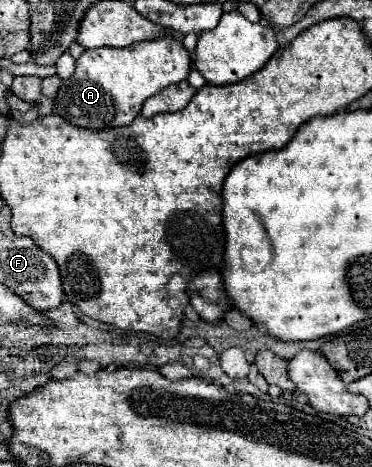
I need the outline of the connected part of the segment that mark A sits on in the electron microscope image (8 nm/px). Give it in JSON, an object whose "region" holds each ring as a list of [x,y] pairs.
{"region":[[[165,29],[159,39],[141,41],[139,45],[131,47],[99,47],[99,49],[87,49],[75,63],[73,81],[63,81],[55,95],[55,113],[63,115],[69,123],[85,129],[109,129],[109,127],[121,127],[129,125],[141,111],[141,105],[147,97],[159,93],[167,85],[179,83],[187,79],[191,71],[191,55],[187,47],[183,45],[183,37],[179,33],[173,33],[171,29]]]}

